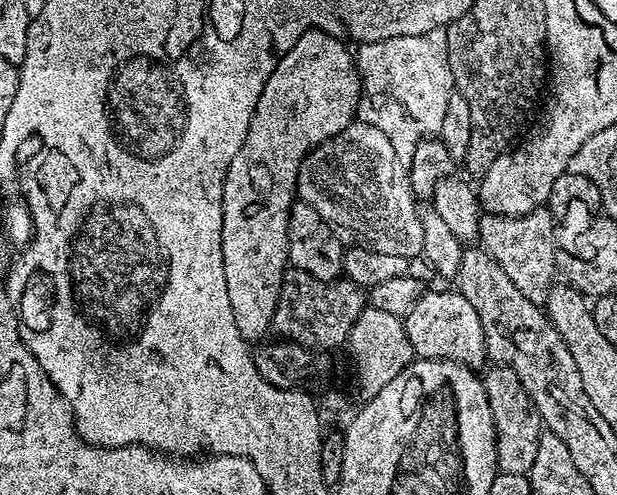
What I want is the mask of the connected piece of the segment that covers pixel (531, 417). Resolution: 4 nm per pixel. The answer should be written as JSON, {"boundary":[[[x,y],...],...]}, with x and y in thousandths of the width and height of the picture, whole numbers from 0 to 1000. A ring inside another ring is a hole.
{"boundary":[[[810,733],[797,741],[801,745],[784,747],[788,754],[780,762],[780,778],[786,784],[799,867],[806,873],[806,945],[814,956],[856,960],[861,935],[867,935],[867,911],[874,911],[880,873],[877,842],[861,814],[848,774],[841,774],[841,758],[835,758],[835,749]]]}

